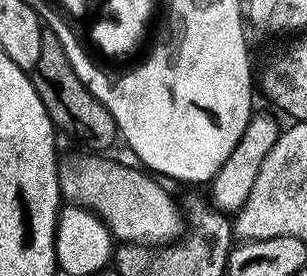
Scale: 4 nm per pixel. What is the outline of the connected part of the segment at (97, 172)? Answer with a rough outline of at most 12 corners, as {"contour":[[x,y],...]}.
{"contour":[[63,159],[58,186],[118,242],[162,246],[179,205],[138,166]]}

